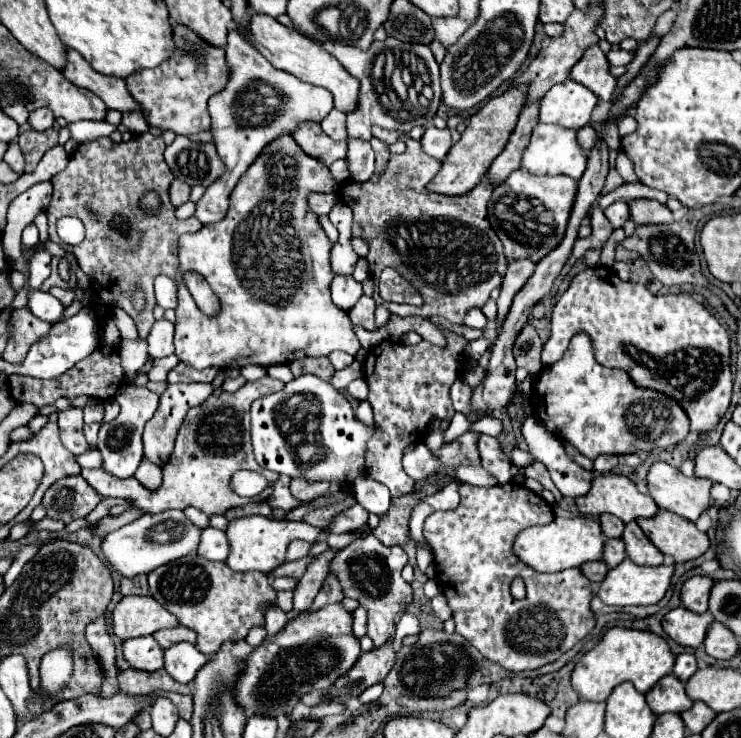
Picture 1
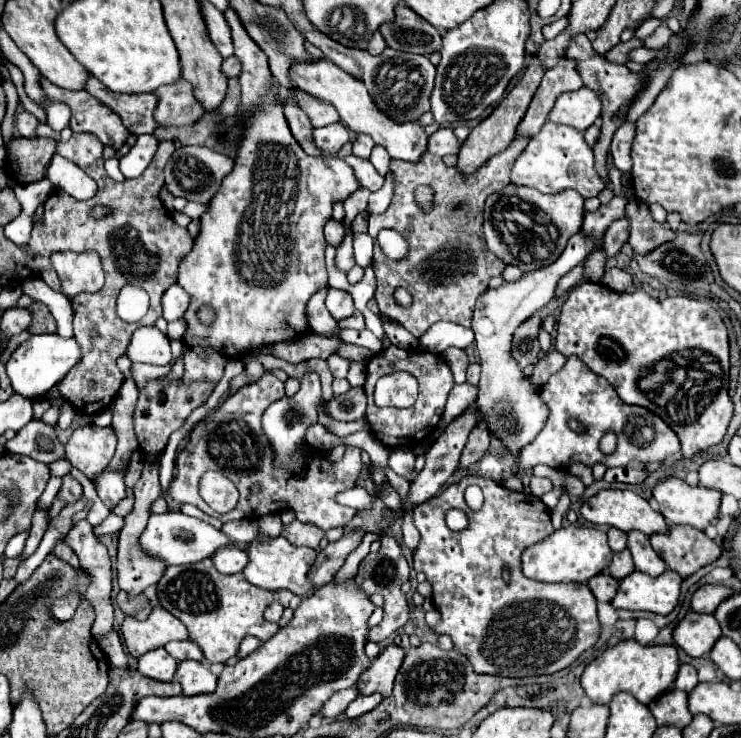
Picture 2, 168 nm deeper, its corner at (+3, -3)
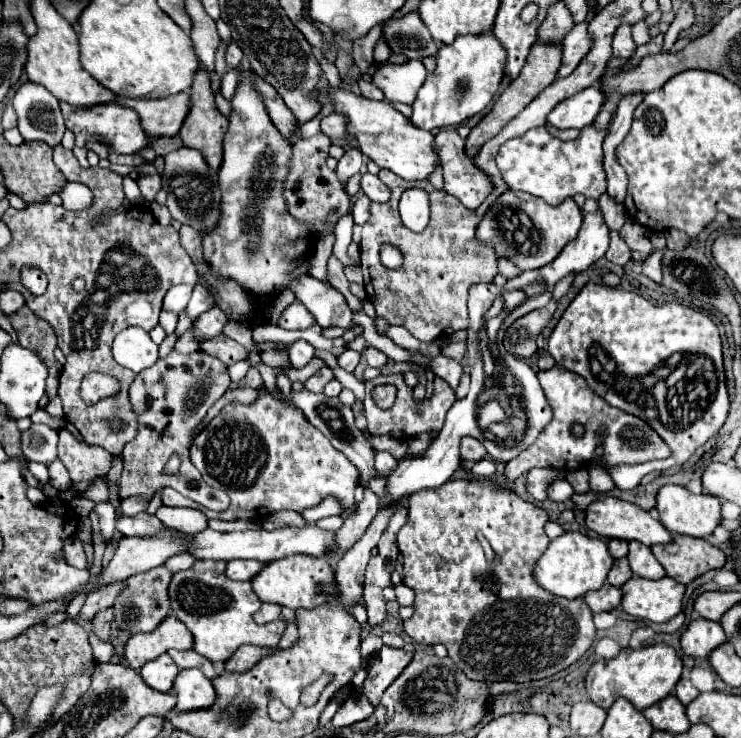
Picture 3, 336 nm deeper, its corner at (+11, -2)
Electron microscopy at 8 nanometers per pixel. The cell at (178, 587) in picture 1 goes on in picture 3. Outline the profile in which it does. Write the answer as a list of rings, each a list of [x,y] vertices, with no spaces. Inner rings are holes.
[[[197,560],[189,570],[173,574],[169,582],[171,614],[181,620],[193,634],[193,648],[211,662],[227,662],[241,644],[277,646],[285,630],[285,622],[255,624],[253,614],[261,608],[261,600],[249,582],[233,582],[225,576],[223,560]]]

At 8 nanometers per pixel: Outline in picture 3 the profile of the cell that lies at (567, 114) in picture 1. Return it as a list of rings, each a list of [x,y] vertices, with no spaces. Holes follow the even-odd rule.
[[[597,86],[585,88],[579,94],[557,104],[549,112],[547,124],[561,128],[561,130],[565,130],[565,128],[579,128],[581,130],[595,120],[603,102],[605,102],[605,94]]]

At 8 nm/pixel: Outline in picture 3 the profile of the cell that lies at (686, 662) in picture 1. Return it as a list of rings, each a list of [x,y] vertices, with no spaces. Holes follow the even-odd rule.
[[[683,676],[679,682],[677,682],[677,686],[675,686],[675,696],[687,706],[693,698],[697,698],[697,694],[699,694],[699,690],[691,684],[691,680],[687,678],[687,676]]]

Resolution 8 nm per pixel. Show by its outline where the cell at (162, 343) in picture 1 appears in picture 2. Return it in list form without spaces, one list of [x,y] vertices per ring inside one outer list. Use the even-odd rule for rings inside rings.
[[[137,327],[127,345],[127,357],[133,363],[167,365],[171,363],[169,339],[157,327]]]

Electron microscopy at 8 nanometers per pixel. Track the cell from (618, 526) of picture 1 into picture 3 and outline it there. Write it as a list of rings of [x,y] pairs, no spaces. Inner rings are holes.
[[[613,538],[613,540],[607,542],[607,546],[609,546],[609,552],[611,552],[613,558],[623,558],[623,556],[627,556],[627,542],[625,542],[625,540]]]

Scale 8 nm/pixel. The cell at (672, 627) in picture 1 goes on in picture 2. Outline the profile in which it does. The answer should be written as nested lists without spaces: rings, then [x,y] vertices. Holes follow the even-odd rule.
[[[689,611],[675,627],[673,639],[689,657],[703,657],[721,637],[721,627],[713,615]]]

